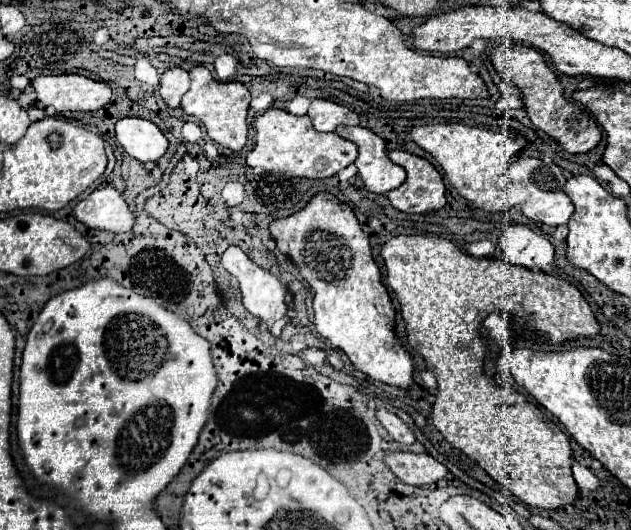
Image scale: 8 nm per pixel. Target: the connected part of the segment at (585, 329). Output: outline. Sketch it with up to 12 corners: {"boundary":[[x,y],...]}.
{"boundary":[[441,236],[383,246],[435,428],[527,506],[571,506],[569,438],[485,376],[489,314],[595,338],[583,294]]}

